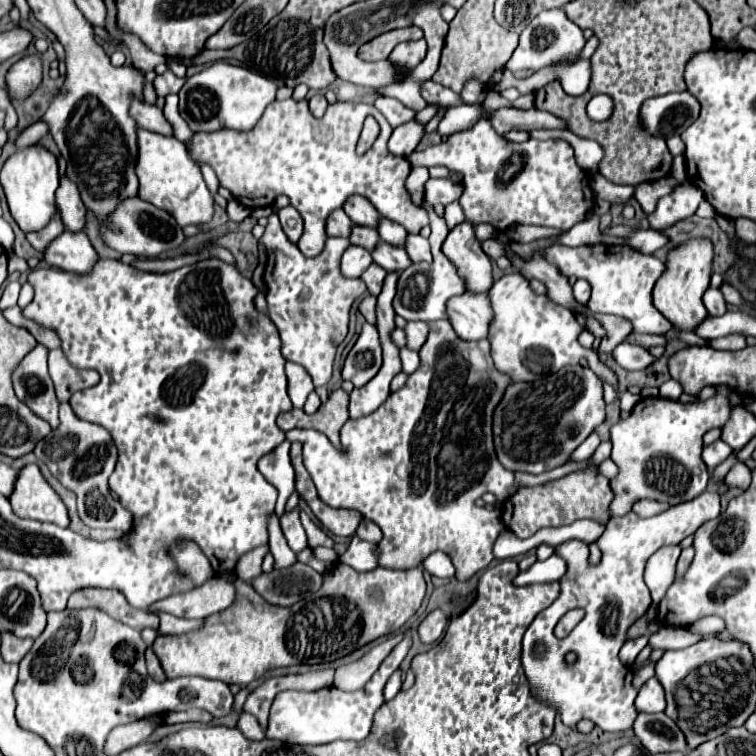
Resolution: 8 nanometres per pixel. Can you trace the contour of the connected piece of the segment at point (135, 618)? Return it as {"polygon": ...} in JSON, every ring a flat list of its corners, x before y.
{"polygon":[[87,588,87,590,75,590,69,596,69,604,67,608,101,608,105,610,109,616,131,624,131,626,139,626,139,628,157,628,159,626,159,618,153,612,145,612,145,610,137,610,133,606,129,606,129,602,125,600,125,596,119,594,119,590,101,590,101,588]]}

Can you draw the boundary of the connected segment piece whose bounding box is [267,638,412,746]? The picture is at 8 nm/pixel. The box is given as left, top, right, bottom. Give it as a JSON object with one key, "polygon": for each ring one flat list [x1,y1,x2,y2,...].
{"polygon":[[404,638,391,650,391,654,381,662,377,672,371,676,371,680,353,692,339,690,335,686,321,688,315,692,297,692,297,690,285,690,279,692,271,704,269,724,267,724,267,736,271,740,281,740,287,744,329,744,333,740,363,740,373,722,375,710,381,706,381,692,385,688,387,678,393,674,393,670,400,667,412,645,411,638]]}

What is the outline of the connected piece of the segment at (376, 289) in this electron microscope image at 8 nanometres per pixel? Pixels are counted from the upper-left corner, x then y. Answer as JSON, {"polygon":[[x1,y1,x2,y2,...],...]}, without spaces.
{"polygon":[[371,264,371,266,369,266,365,272,363,272,361,280,367,284,367,290,369,290,369,294,377,296,377,294,381,292,381,286,383,286,383,280,385,280,385,276,387,276,387,272,385,272,381,266,377,266,377,264]]}

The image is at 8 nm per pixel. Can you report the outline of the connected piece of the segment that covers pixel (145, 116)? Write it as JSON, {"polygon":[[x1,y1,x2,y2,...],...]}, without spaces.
{"polygon":[[147,100,133,102,133,106,129,108,129,114,133,114,133,118,137,118,139,128,159,132,159,134,173,134,171,124,165,120,165,116,157,104,149,104]]}

